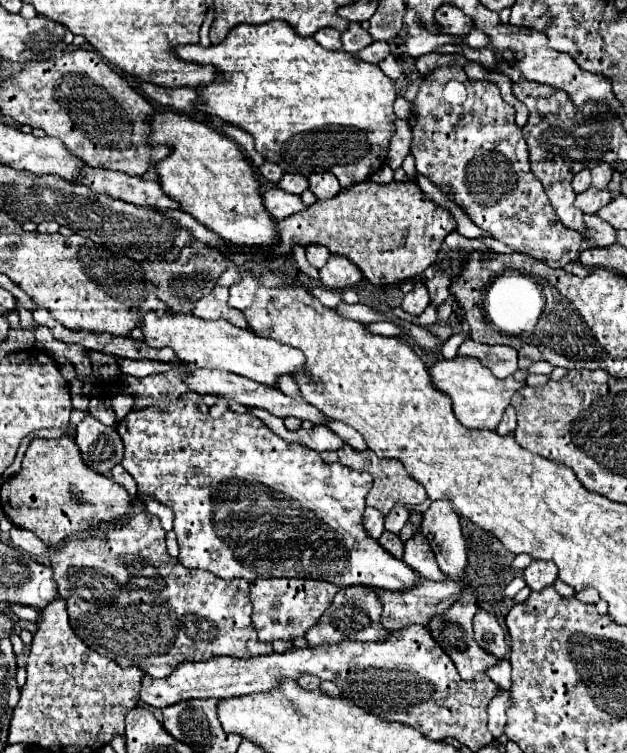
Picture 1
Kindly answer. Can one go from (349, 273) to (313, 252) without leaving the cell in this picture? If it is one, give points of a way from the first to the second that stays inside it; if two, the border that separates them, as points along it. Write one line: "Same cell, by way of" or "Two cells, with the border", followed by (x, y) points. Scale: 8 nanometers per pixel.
Two cells, with the border (319, 270), (322, 269), (324, 265), (326, 265), (326, 263), (330, 260), (331, 255)

